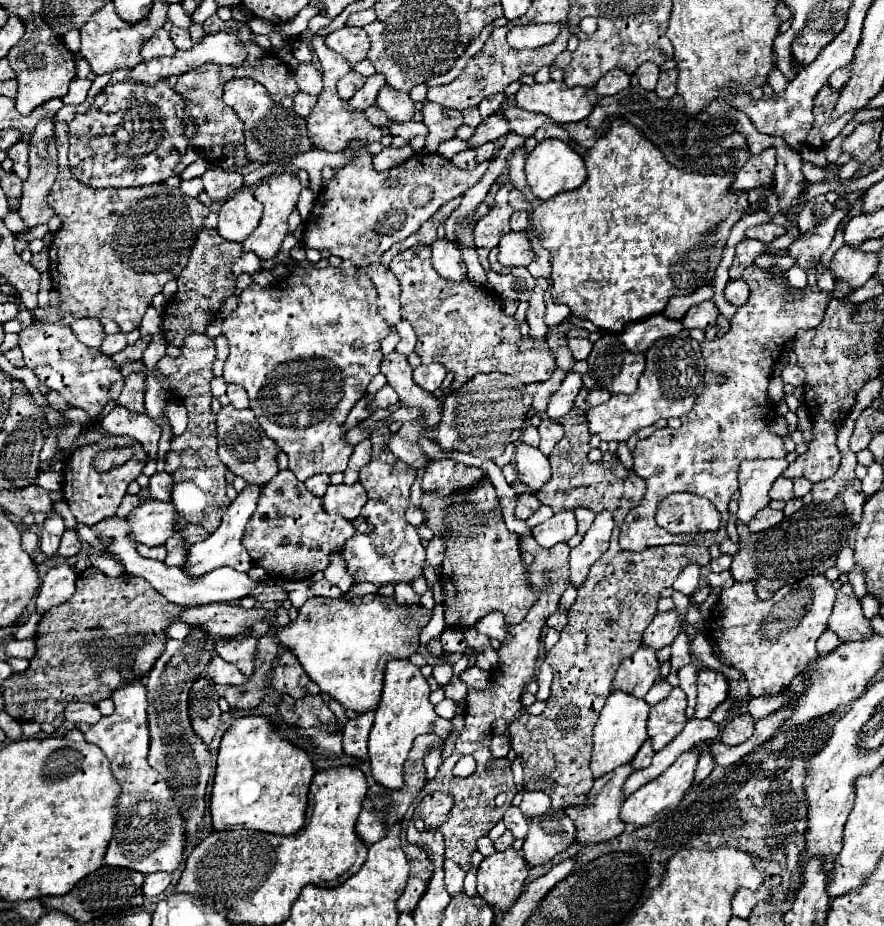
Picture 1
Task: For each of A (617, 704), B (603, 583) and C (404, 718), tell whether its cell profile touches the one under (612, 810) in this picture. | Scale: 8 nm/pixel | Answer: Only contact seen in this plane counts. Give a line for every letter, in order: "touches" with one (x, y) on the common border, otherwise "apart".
A: touches (612, 769)
B: touches (585, 797)
C: apart

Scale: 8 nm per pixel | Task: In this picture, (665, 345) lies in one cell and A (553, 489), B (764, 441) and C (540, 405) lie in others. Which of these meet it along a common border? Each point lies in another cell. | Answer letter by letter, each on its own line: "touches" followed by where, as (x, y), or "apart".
A: touches (587, 424)
B: touches (703, 380)
C: apart

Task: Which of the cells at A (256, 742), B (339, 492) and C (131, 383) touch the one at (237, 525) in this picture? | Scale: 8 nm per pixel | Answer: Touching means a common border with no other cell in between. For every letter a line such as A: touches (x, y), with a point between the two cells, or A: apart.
A: apart
B: apart
C: apart

